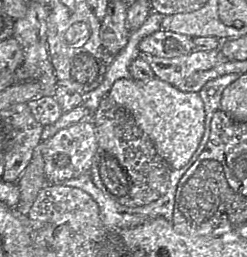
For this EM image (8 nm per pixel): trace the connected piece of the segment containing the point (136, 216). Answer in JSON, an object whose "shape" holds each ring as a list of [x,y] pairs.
{"shape":[[[187,164],[173,170],[167,192],[156,201],[138,207],[119,204],[106,196],[93,183],[90,172],[66,180],[63,185],[77,187],[88,193],[99,206],[101,218],[108,234],[116,236],[122,230],[134,228],[158,217],[163,217],[171,222],[177,184],[191,165]]]}

